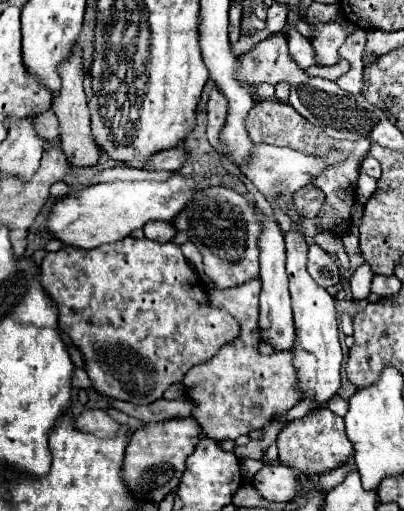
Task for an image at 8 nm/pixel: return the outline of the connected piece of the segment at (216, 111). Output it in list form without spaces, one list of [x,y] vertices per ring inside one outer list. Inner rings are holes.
[[[211,88],[209,90],[209,102],[207,102],[207,114],[209,114],[209,124],[207,124],[207,138],[211,146],[221,154],[221,144],[219,144],[219,130],[225,124],[225,114],[227,114],[227,100],[225,96]]]

